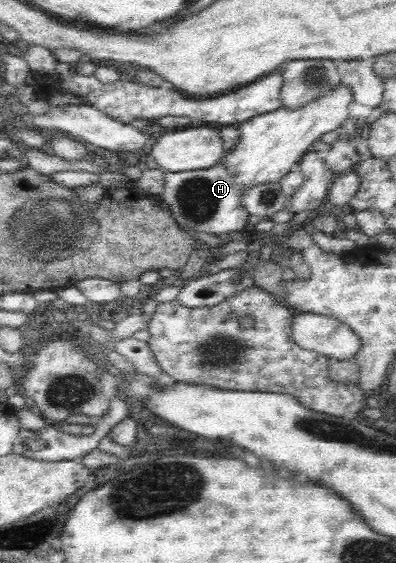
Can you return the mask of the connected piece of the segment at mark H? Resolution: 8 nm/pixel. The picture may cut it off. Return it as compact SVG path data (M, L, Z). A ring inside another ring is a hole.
M341 83L338 89L328 91L320 99L311 101L300 109L288 110L280 107L271 113L252 117L236 125L236 129L240 132L239 138L232 149L226 151L224 157L221 157L216 165L212 165L208 169L188 169L188 171L178 173L164 172L164 191L160 197L163 198L175 223L188 233L190 231L208 233L208 235L216 235L224 239L228 239L230 233L244 230L250 217L244 208L244 191L248 191L254 186L272 182L279 183L290 172L290 167L299 163L301 157L304 157L306 149L310 148L321 135L333 130L340 131L340 127L349 119L348 103L352 99L351 90Z

